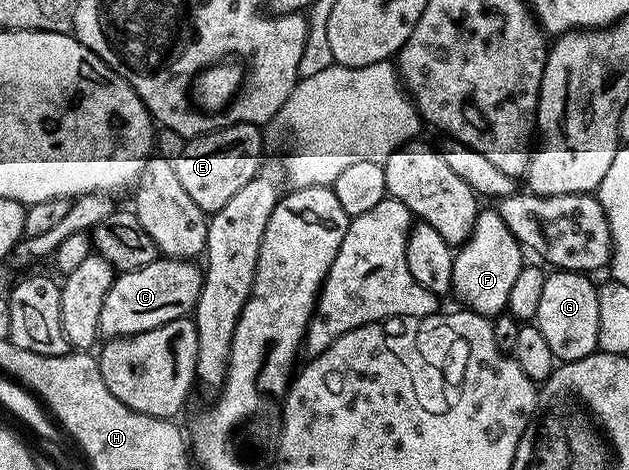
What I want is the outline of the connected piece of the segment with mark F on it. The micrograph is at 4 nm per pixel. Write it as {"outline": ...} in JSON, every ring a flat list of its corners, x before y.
{"outline":[[482,210,476,215,470,238,455,249,452,258,451,295,461,300,463,307,479,316,495,318,508,307,510,290,526,263,526,252,510,234,506,222,495,210]]}

